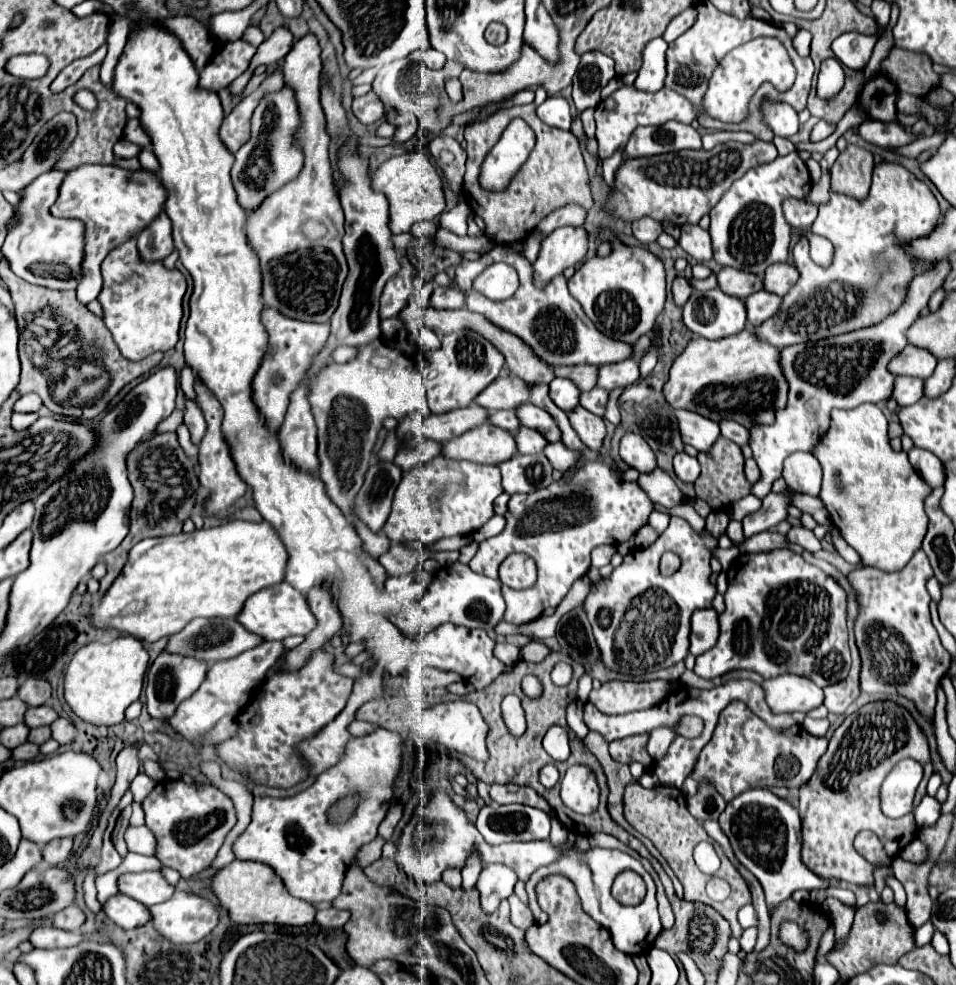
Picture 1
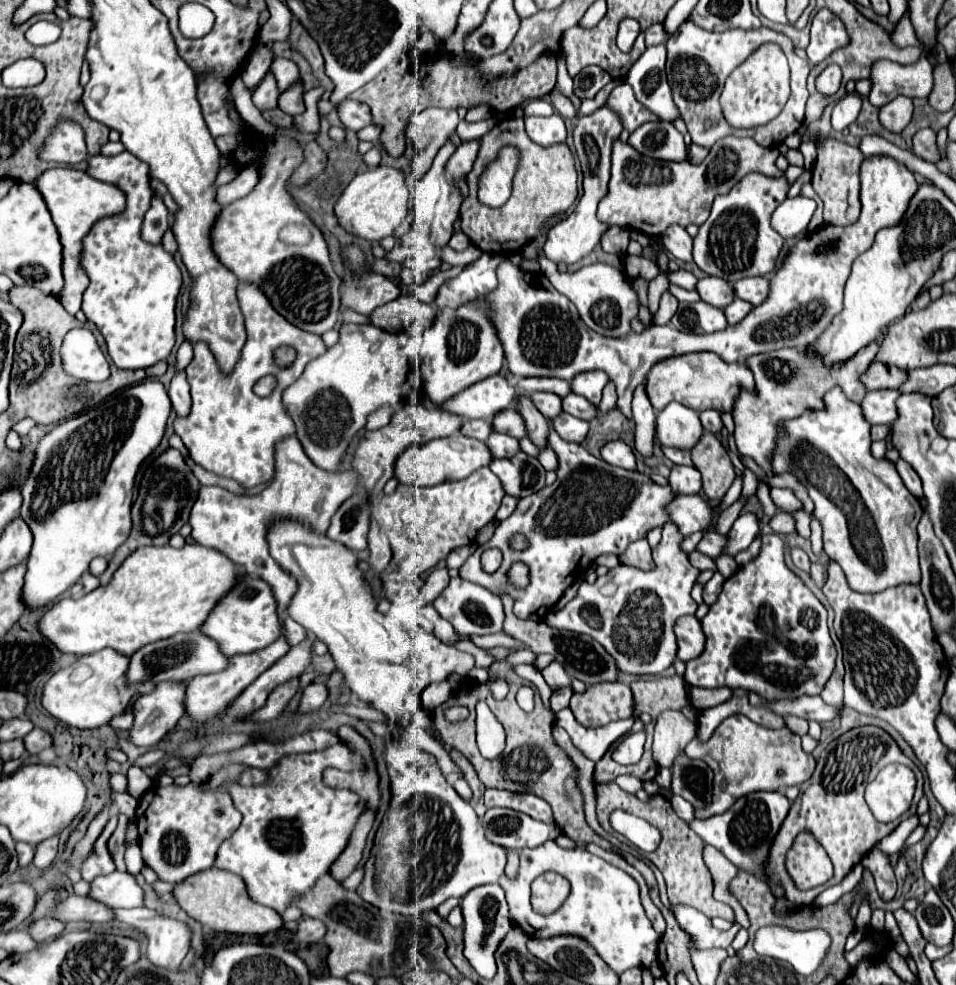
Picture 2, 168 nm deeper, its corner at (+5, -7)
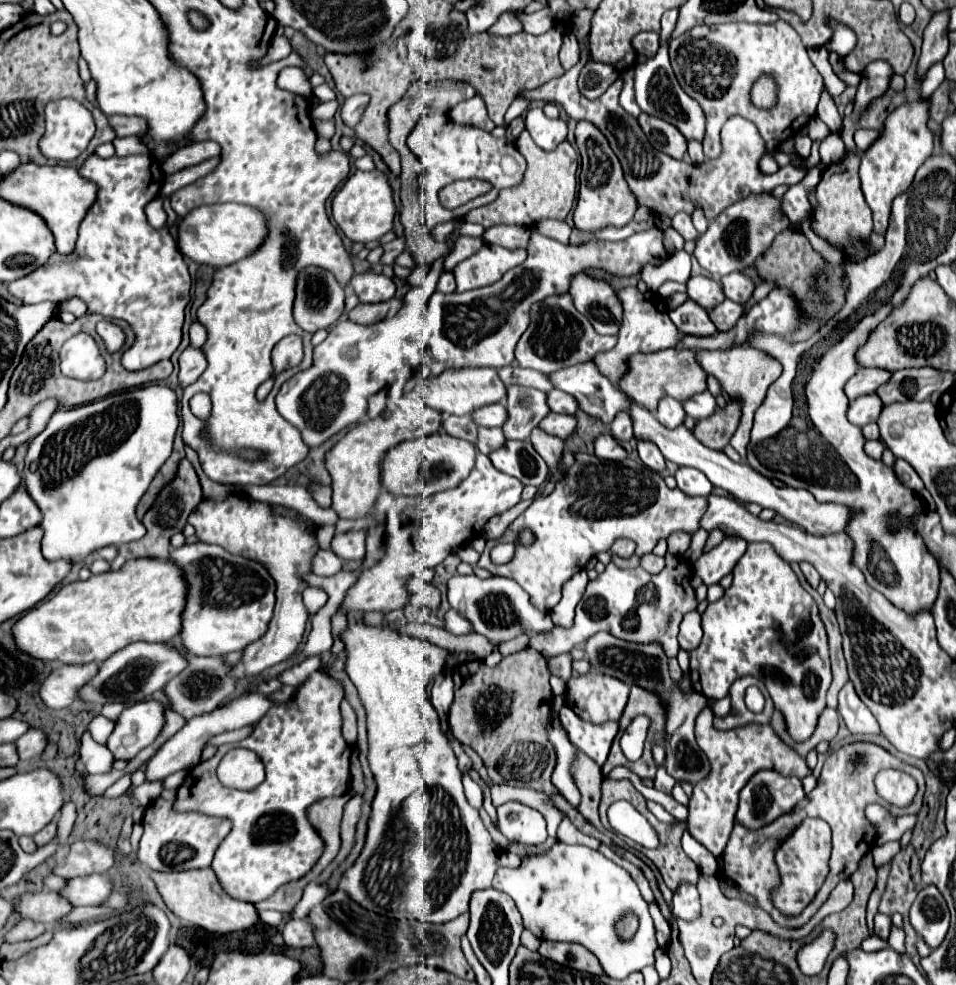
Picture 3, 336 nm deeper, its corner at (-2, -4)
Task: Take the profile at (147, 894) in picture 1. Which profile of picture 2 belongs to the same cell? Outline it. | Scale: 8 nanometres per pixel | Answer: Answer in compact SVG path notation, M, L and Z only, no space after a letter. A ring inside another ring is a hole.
M112 872L92 882L90 896L110 908L140 908L144 906L144 890L128 872Z

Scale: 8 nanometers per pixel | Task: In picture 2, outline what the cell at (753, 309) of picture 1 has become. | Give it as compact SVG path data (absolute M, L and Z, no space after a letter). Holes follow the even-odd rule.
M736 298L730 306L726 306L726 308L724 308L724 314L726 314L726 318L728 318L728 324L742 322L742 318L746 318L748 310L752 310L752 308L754 308L752 304L748 304L748 302L744 302L744 300Z

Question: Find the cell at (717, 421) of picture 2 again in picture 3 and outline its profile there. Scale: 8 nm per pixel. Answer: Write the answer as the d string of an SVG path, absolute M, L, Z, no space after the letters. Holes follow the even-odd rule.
M703 391L703 393L687 399L687 403L683 403L685 415L689 415L693 419L709 417L715 411L715 407L717 407L717 401L715 401L715 397L709 391Z

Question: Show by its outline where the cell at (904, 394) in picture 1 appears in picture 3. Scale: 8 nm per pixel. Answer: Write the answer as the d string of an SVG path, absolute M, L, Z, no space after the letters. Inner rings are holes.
M875 393L863 395L863 397L853 399L853 401L849 403L847 419L849 419L853 425L863 427L863 425L867 425L867 423L877 421L881 409L883 409L883 403L881 403L881 399L879 399Z

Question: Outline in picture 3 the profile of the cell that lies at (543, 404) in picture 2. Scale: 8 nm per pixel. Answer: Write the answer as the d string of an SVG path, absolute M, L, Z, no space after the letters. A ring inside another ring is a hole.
M507 385L507 423L503 423L503 435L505 439L527 439L530 437L533 427L549 413L545 393L519 387L519 385Z

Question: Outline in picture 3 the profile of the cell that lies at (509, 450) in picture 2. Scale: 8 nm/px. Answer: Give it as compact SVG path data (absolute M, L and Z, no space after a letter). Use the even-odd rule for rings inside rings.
M479 427L479 439L475 443L475 447L477 447L479 453L489 455L491 451L503 447L503 443L505 443L505 437L503 437L503 431L499 427L493 427L493 429Z

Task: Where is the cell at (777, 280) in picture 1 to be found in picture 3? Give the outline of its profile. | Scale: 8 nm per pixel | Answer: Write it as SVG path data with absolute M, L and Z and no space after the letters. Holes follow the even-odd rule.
M731 273L719 279L723 295L735 303L745 303L753 293L753 281L743 273Z

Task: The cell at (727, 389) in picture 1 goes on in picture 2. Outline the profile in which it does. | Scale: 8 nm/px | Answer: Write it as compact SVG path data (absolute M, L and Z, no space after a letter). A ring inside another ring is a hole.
M692 352L682 356L666 358L652 366L646 376L646 392L654 406L654 410L664 410L668 402L680 402L696 412L700 410L716 410L716 412L732 412L732 406L740 394L740 390L754 392L754 378L752 370L746 364L724 362L718 354L712 352Z

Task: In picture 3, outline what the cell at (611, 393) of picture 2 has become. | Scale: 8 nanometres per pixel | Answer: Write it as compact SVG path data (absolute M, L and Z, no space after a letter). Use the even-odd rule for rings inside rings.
M623 287L621 291L617 291L619 301L623 305L623 323L619 329L619 343L605 353L595 355L593 363L599 367L599 371L603 371L603 375L607 375L607 379L617 385L617 381L621 379L623 371L627 369L627 359L633 353L653 353L653 351L661 351L661 349L669 349L669 347L677 347L681 341L679 331L675 329L675 325L671 323L671 319L667 317L667 303L663 301L663 297L659 293L641 293L637 287Z

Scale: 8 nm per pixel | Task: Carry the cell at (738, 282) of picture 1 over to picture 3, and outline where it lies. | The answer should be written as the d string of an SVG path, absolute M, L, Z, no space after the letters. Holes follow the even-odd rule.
M703 275L691 277L687 281L687 295L689 295L689 299L699 303L707 311L725 299L719 281L711 279L711 277L703 277Z

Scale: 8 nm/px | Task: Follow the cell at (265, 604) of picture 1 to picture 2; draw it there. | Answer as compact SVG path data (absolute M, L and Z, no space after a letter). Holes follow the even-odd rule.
M246 576L236 584L232 592L228 592L220 600L220 604L212 610L210 618L202 624L200 630L206 636L214 638L226 656L234 656L234 654L256 652L262 650L264 646L270 646L272 642L276 642L276 638L282 636L284 624L280 620L272 588L260 578Z

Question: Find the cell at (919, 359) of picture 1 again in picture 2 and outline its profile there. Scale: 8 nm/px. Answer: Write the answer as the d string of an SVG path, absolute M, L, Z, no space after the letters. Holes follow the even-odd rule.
M874 362L862 376L862 382L868 390L882 390L900 388L900 382L904 382L904 378L908 378L908 370L900 370L898 366L888 366L884 362Z

